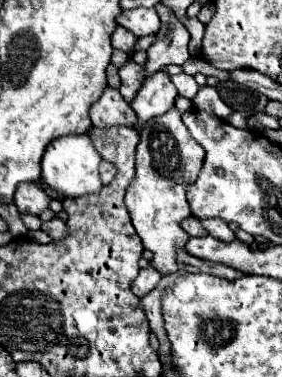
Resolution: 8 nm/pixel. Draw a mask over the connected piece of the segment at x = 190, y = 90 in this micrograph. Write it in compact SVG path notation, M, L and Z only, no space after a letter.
M186 73L174 75L174 77L172 77L172 83L176 85L178 95L182 95L182 97L186 97L186 99L192 99L192 97L198 93L198 83L194 81L192 75L186 75Z

